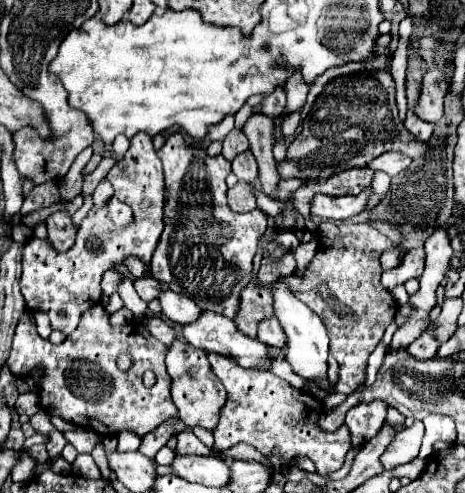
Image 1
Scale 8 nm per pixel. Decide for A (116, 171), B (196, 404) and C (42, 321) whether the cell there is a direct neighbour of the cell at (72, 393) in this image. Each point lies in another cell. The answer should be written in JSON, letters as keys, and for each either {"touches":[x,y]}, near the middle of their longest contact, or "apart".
{"A":{"touches":[81,316]},"B":{"touches":[171,384]},"C":{"touches":[36,329]}}

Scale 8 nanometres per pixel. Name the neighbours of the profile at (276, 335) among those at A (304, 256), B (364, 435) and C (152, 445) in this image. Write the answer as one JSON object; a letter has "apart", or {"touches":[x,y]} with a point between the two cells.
{"A":"apart","B":"apart","C":"apart"}

